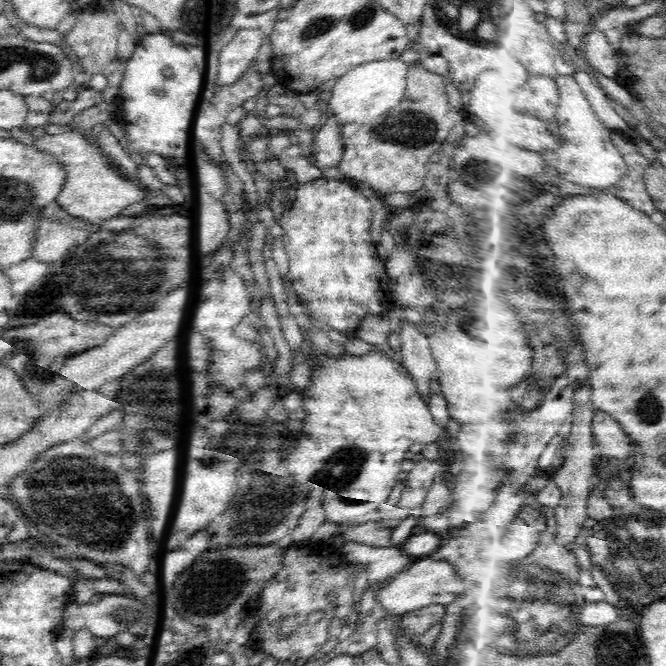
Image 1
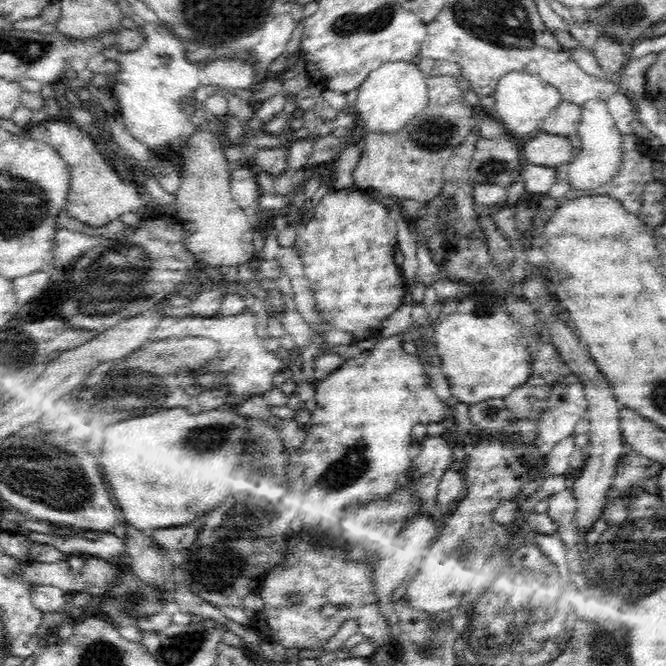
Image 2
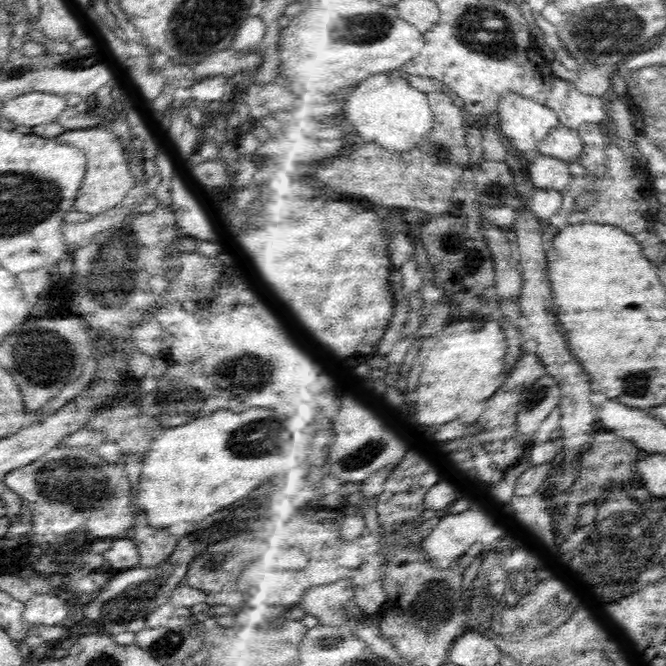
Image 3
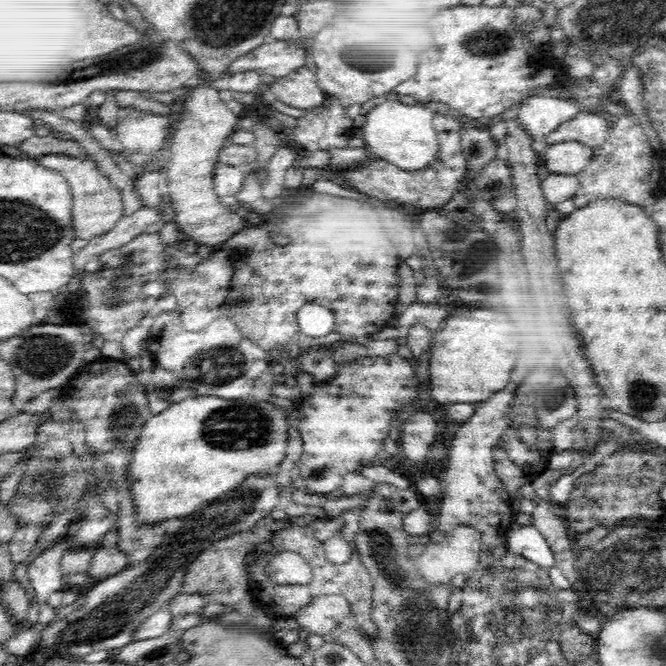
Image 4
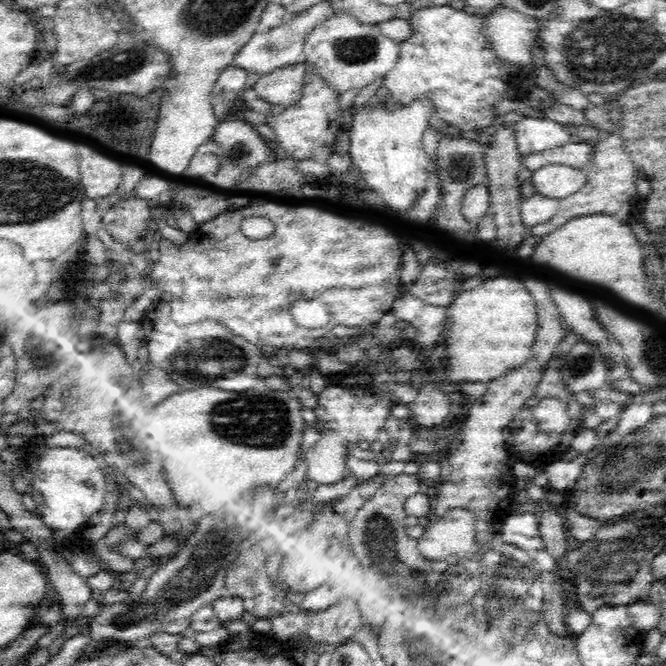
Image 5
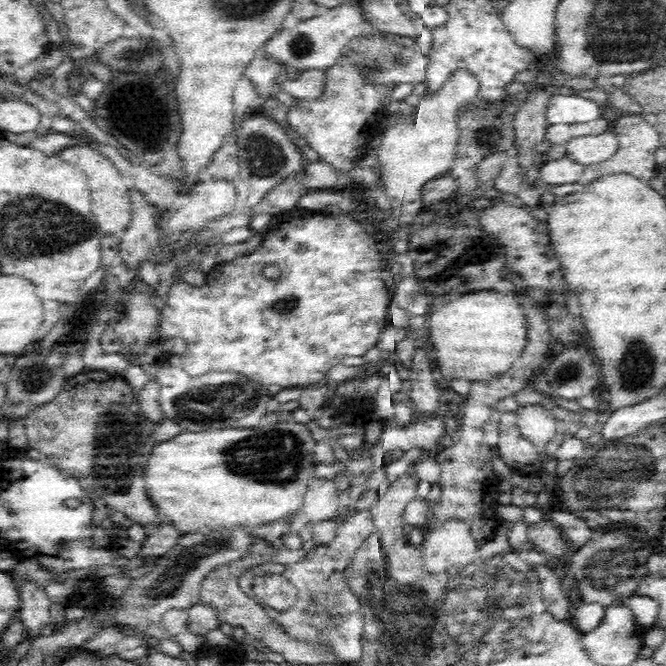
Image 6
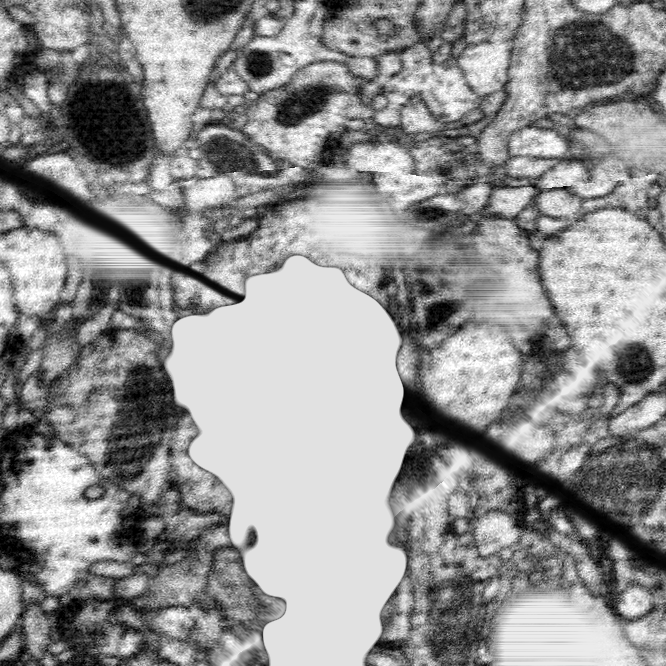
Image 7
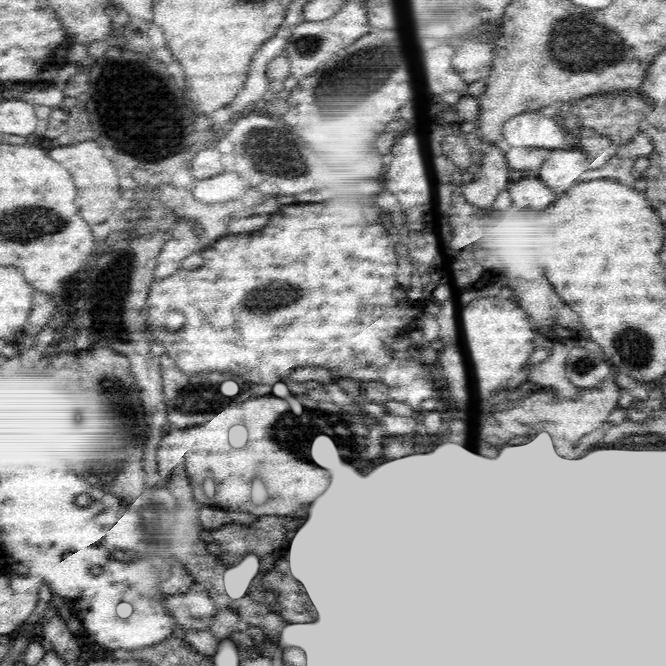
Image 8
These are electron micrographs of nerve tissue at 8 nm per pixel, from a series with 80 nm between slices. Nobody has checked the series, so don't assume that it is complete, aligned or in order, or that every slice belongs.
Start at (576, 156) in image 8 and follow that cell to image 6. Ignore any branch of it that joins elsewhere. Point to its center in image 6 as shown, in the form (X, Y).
(593, 149)

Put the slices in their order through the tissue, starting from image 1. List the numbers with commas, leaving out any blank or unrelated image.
1, 2, 3, 4, 5, 6, 7, 8

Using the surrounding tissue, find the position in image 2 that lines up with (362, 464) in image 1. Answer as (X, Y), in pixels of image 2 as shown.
(372, 450)

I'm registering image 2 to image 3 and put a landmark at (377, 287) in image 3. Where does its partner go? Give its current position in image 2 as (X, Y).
(383, 273)

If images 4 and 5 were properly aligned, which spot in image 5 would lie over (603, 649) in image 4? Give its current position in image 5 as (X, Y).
(586, 642)

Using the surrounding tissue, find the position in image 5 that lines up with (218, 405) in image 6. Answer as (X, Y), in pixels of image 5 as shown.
(207, 364)

